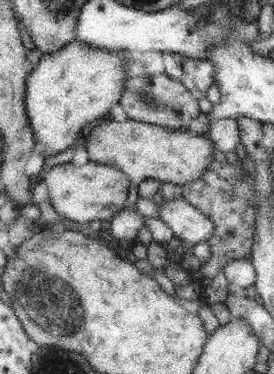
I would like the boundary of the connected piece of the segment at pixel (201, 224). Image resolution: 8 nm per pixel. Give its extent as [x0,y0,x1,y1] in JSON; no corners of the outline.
[159,196,214,245]

